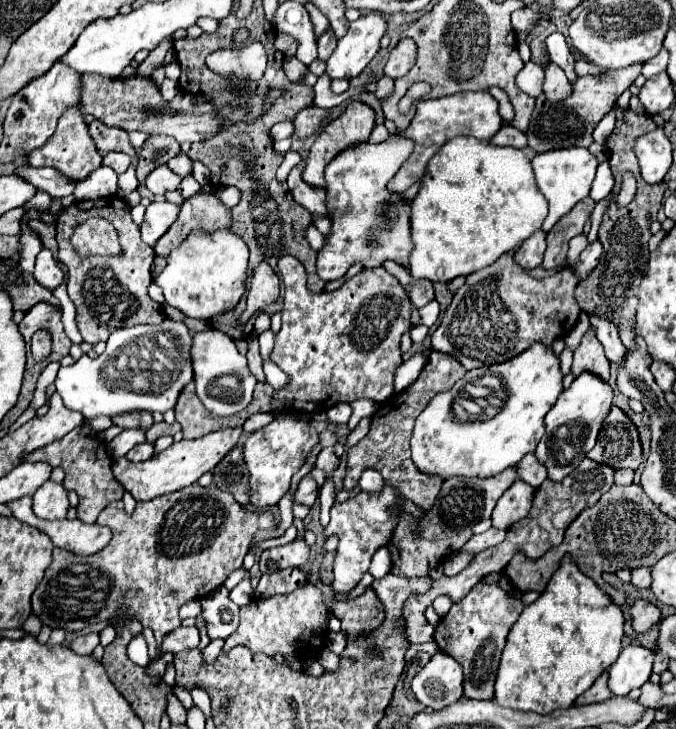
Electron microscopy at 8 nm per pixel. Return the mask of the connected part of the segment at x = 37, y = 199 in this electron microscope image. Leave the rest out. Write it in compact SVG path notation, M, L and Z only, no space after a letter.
M38 192L30 202L24 204L24 210L38 210L38 212L44 212L50 202L52 202L52 198L50 198L46 192Z

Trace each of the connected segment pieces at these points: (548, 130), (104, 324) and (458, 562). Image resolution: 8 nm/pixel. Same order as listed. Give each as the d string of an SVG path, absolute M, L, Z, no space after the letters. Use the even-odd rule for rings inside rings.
M632 64L628 68L608 70L598 78L596 76L582 76L572 84L572 94L566 100L550 104L550 106L548 106L548 102L538 100L536 108L532 112L530 126L526 130L528 148L534 154L556 150L556 148L570 148L570 146L588 148L594 142L592 132L594 132L596 124L612 110L612 106L616 104L620 94L626 88L630 88L630 84L640 74L640 68L642 68L642 64Z
M94 200L94 202L72 202L58 218L56 224L56 240L60 246L60 262L64 262L70 270L68 278L68 296L76 306L76 326L84 338L84 342L96 344L106 342L108 336L118 328L128 328L136 324L160 324L166 316L162 306L156 304L148 296L148 286L152 282L152 262L154 250L142 242L138 226L130 218L130 210L122 200ZM90 216L102 216L114 224L122 252L118 256L96 256L96 258L80 258L72 252L70 234L76 224L88 220Z
M454 552L444 562L444 575L448 577L456 576L458 572L462 572L470 564L472 558L474 558L472 552Z

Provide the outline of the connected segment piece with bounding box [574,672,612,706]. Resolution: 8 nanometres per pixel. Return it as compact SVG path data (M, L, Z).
M604 672L584 694L580 694L580 698L574 704L584 706L584 704L594 704L594 702L604 702L610 696L612 692L608 690L608 672Z

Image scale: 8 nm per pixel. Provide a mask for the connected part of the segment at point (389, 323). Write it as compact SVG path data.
M282 256L278 260L278 272L284 282L284 310L282 310L282 328L276 334L272 362L288 374L290 386L276 392L276 400L284 404L284 408L296 412L326 412L338 402L352 402L358 398L368 398L374 402L384 402L394 394L394 372L402 364L400 352L400 336L412 326L410 314L412 304L388 272L380 268L364 268L350 280L342 284L342 288L334 292L312 294L306 288L306 272L304 266L294 256Z

